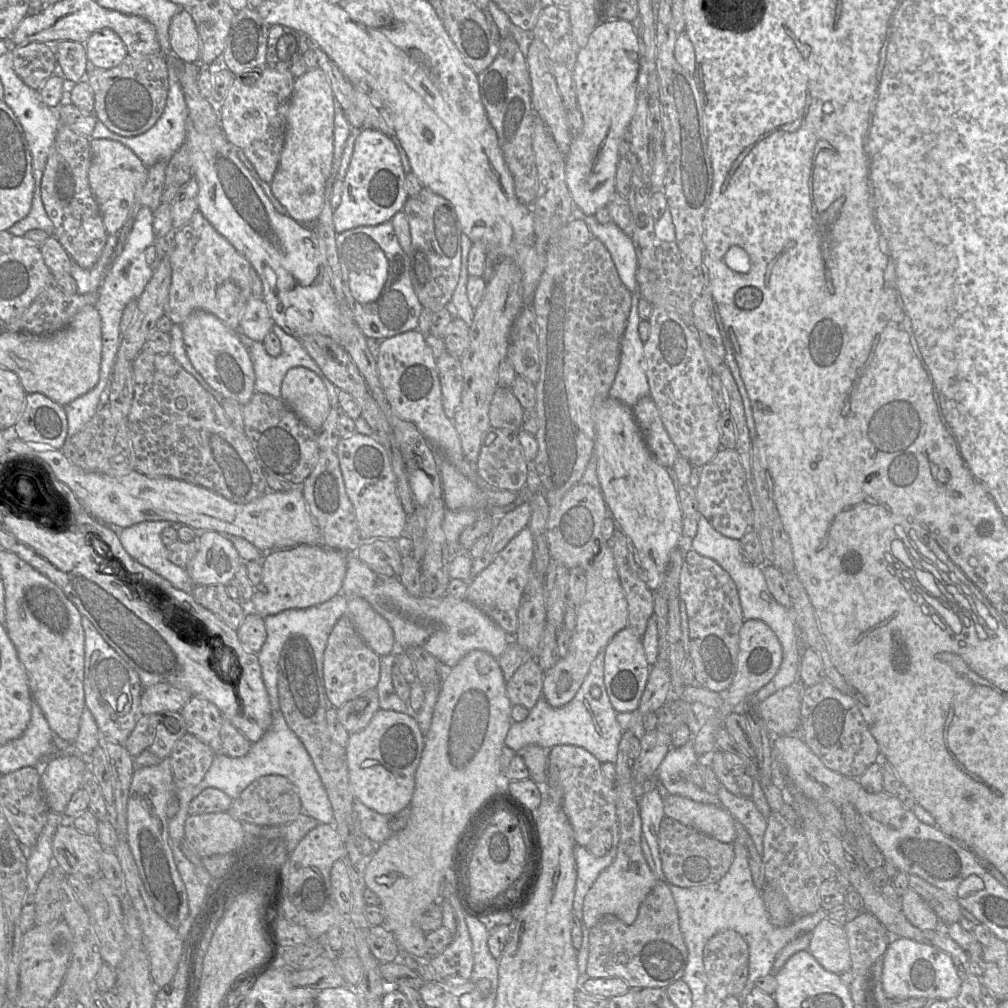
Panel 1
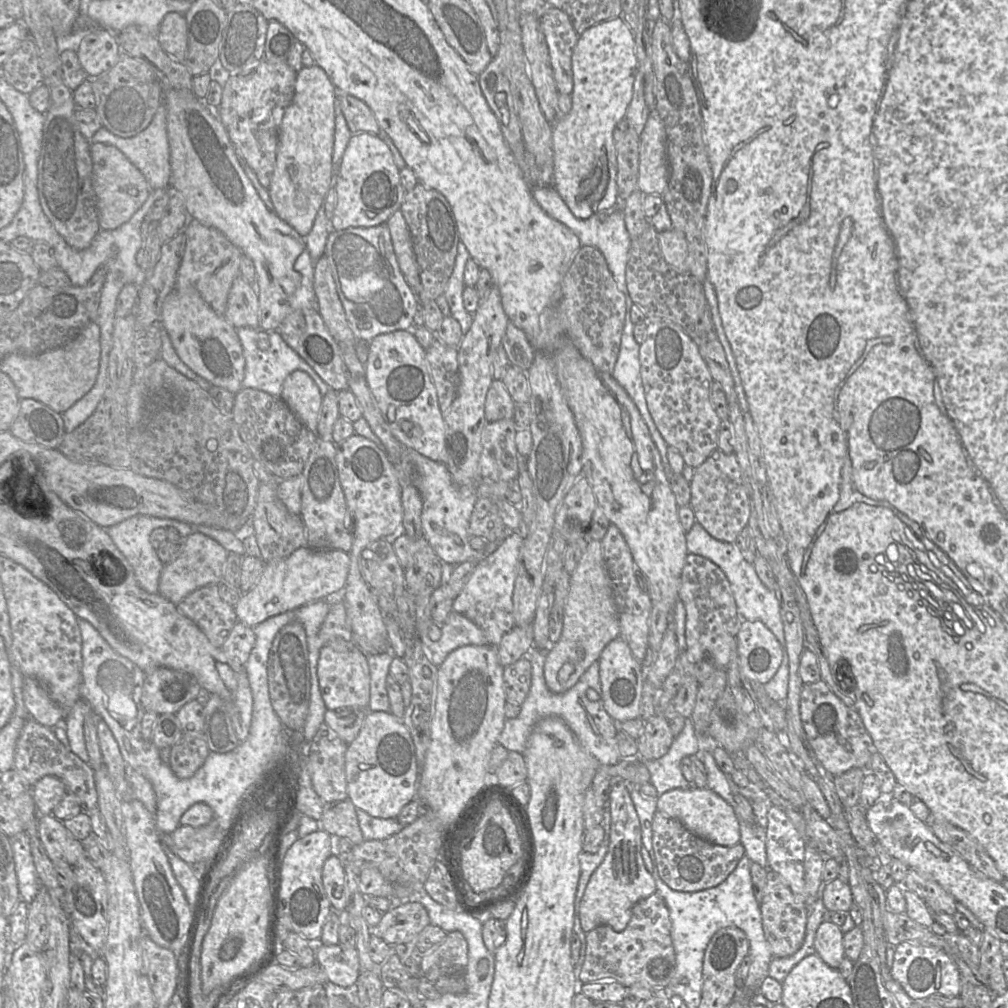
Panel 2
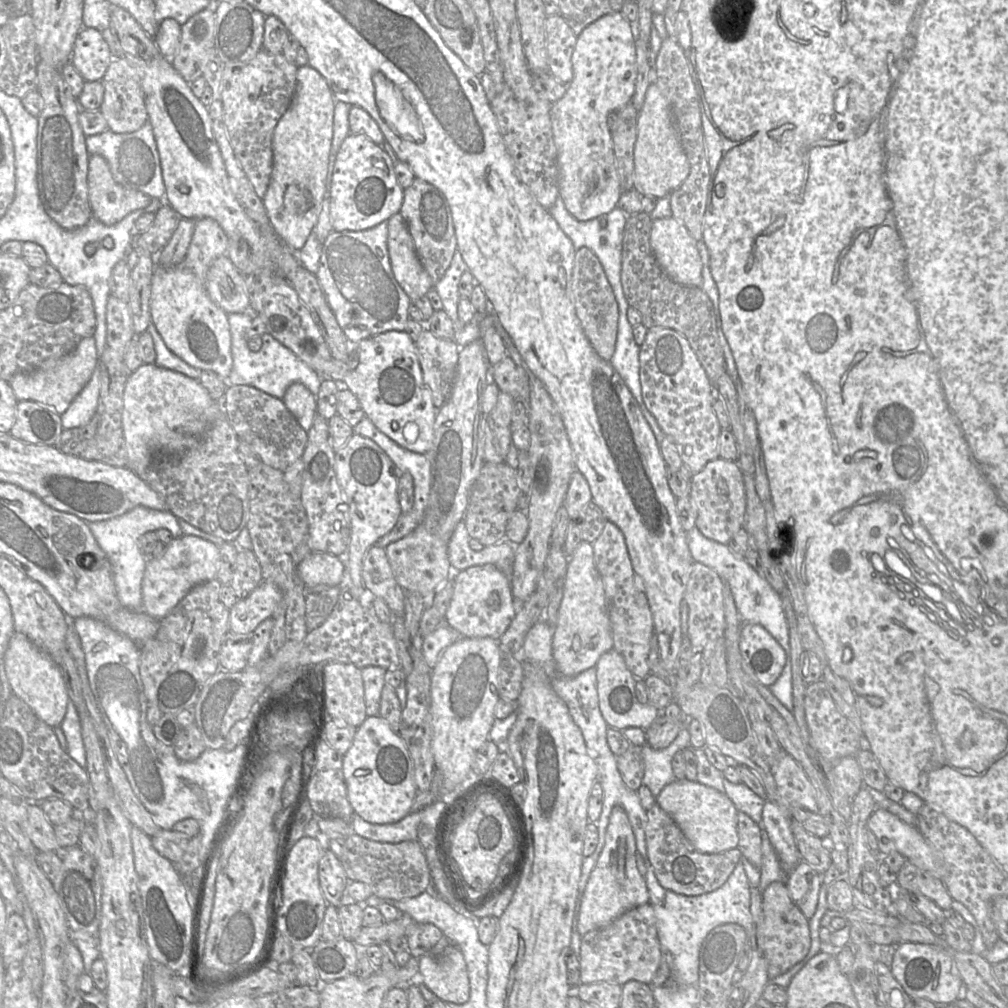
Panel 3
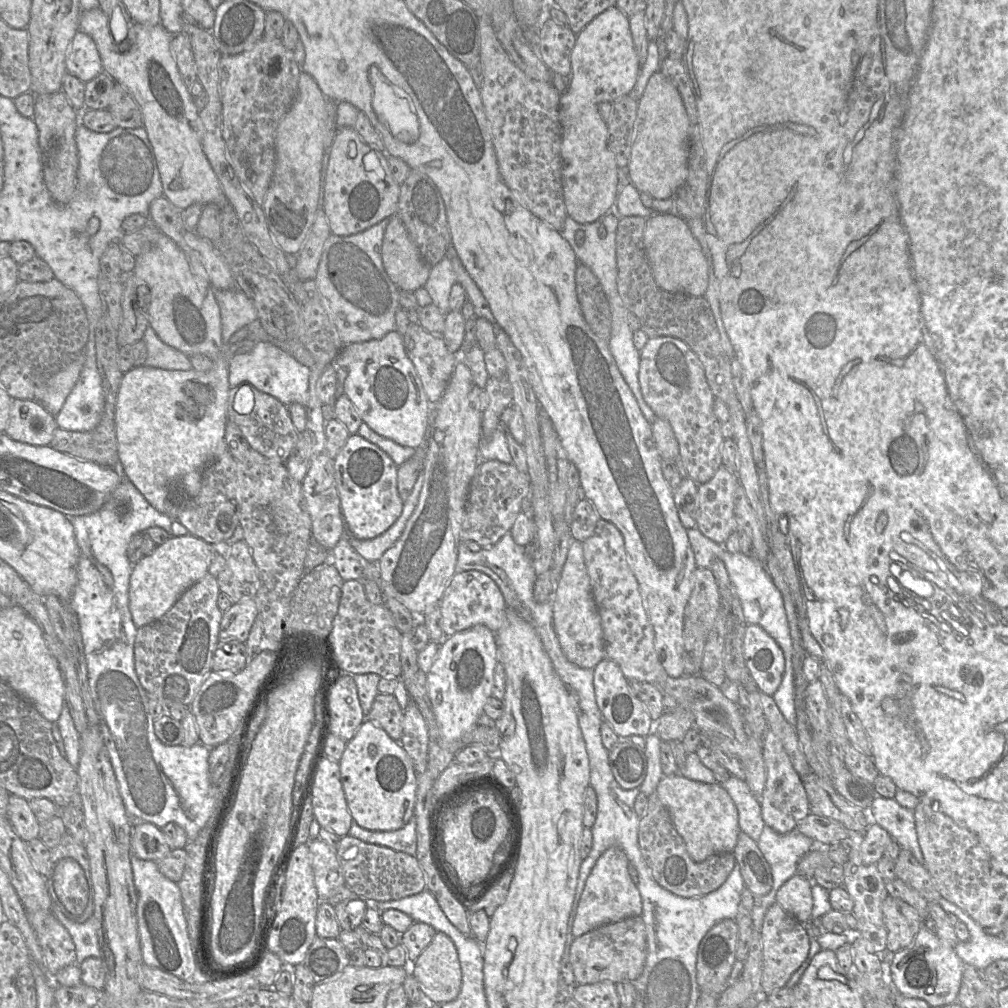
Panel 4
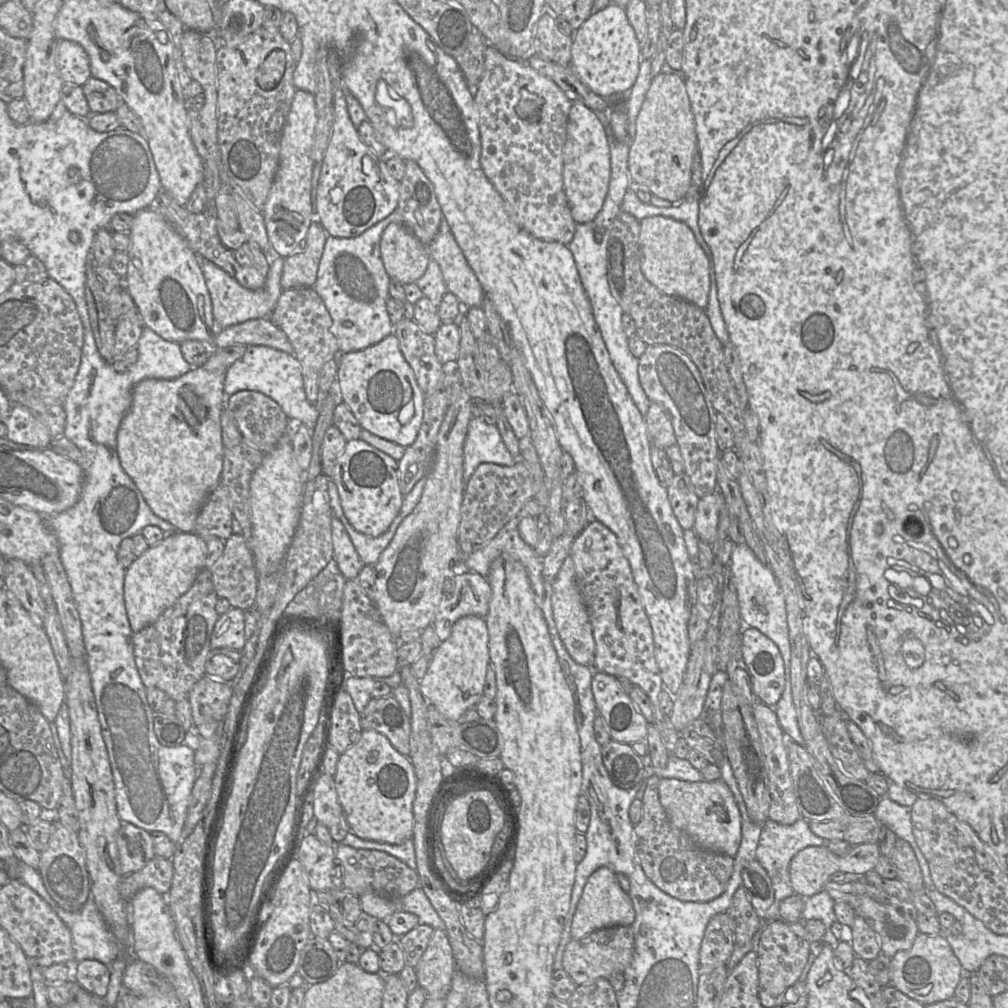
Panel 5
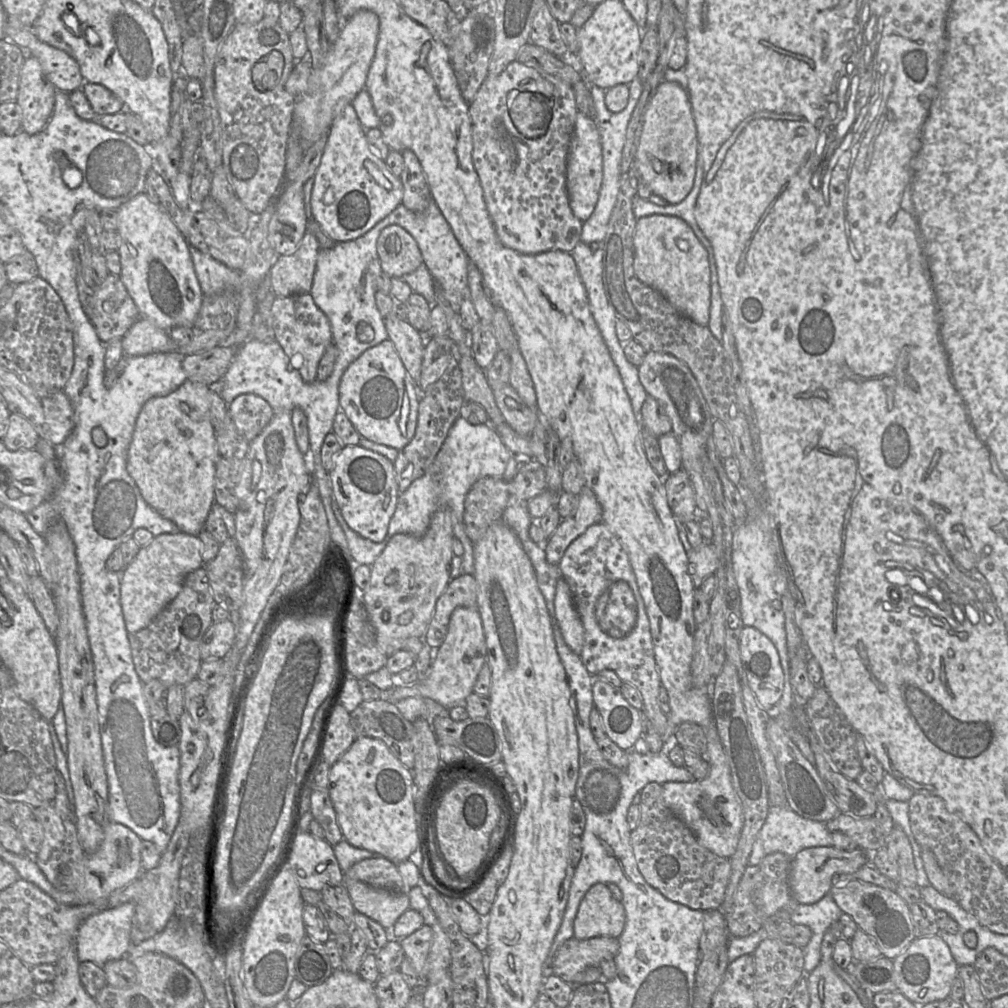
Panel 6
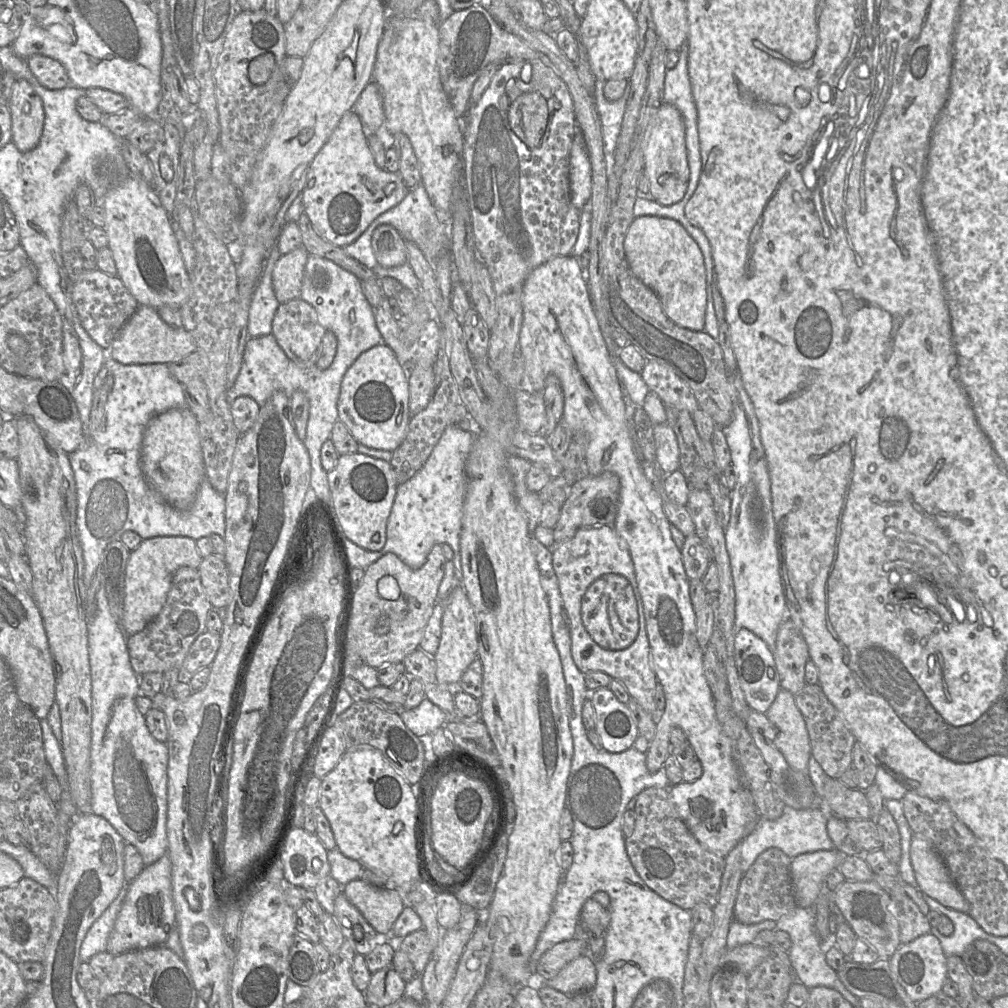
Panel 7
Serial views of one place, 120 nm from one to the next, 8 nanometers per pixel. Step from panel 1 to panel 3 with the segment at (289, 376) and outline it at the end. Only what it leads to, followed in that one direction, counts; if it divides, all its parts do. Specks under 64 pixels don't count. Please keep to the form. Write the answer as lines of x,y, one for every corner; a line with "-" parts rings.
293,383
287,388
282,401
299,425
307,432
317,414
316,396
303,384

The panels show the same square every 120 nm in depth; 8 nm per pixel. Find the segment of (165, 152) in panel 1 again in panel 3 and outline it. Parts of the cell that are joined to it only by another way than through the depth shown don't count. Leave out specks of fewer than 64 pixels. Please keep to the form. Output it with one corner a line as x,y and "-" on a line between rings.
149,121
135,132
115,133
108,129
100,134
86,136
85,142
90,156
97,154
107,161
111,174
118,184
125,188
138,190
151,198
165,197
166,188
160,157

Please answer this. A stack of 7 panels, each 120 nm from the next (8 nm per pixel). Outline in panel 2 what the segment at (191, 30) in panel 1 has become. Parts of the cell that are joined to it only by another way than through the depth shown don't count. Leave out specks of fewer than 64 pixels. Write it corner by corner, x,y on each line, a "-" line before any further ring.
168,13
157,32
162,48
177,61
184,61
188,49
188,30
185,15

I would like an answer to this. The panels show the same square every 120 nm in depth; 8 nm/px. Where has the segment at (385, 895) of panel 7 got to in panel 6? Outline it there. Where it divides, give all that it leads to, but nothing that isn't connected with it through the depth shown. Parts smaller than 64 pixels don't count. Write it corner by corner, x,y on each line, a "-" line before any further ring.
344,872
344,884
348,890
349,896
351,898
351,902
353,904
354,909
357,912
375,920
379,924
381,924
384,928
392,927
397,919
410,908
409,906
409,897
406,892
392,892
385,889
374,888
362,881
358,880
347,880

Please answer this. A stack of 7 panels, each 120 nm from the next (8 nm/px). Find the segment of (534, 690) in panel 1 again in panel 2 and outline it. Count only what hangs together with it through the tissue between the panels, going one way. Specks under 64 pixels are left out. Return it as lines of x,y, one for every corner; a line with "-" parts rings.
527,657
504,667
503,680
506,701
520,706
525,701
531,685
532,667

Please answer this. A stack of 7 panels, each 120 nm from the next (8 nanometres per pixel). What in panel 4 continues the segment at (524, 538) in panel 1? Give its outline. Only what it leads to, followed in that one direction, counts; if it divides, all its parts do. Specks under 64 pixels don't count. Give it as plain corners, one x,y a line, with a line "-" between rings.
477,570
457,572
452,577
440,600
442,630
445,637
483,625
492,632
498,632
505,623
507,606
502,592
486,574

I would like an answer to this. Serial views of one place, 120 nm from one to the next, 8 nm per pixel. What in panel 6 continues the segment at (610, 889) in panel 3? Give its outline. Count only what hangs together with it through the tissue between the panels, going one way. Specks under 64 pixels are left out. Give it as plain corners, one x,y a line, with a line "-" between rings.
597,883
586,892
580,903
574,920
574,938
618,939
624,930
625,922
626,914
622,903
612,896
606,884

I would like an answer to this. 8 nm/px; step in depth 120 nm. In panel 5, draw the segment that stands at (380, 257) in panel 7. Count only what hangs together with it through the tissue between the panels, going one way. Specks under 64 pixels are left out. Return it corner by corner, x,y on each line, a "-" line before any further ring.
390,223
382,232
380,255
386,273
402,285
415,283
425,273
430,255
427,246
401,223

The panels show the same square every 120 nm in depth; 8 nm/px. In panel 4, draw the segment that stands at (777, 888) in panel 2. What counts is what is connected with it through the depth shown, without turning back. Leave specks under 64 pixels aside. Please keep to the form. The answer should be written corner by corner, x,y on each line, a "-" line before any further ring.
775,902
766,911
761,928
761,942
763,953
761,988
766,998
774,990
785,987
792,974
803,964
809,954
810,941
805,923
797,921

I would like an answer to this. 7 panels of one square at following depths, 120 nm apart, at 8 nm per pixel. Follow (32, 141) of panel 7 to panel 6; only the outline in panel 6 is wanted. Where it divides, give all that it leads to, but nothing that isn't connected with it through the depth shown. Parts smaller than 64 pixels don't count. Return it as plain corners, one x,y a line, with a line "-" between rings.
26,54
15,99
21,109
22,131
33,135
44,129
53,113
56,92
38,59

